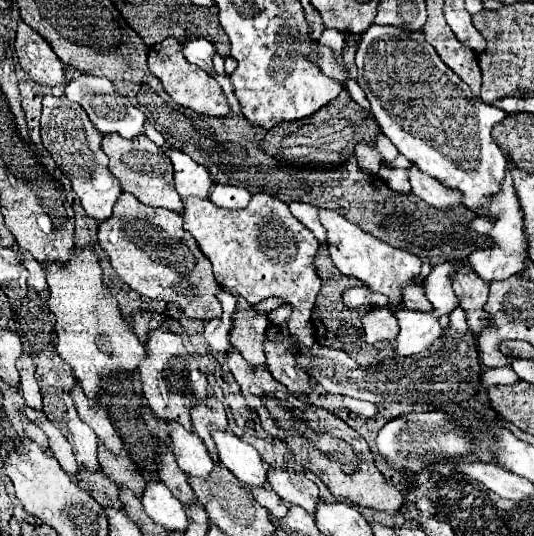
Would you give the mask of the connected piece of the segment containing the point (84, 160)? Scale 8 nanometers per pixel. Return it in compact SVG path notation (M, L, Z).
M46 95L42 101L42 143L60 167L60 171L72 181L74 193L80 197L82 207L90 217L94 217L98 223L106 221L112 215L112 207L116 199L120 197L122 189L116 177L108 169L108 157L100 149L102 135L100 131L90 123L88 115L80 105L74 101L68 101L68 97L60 95Z

